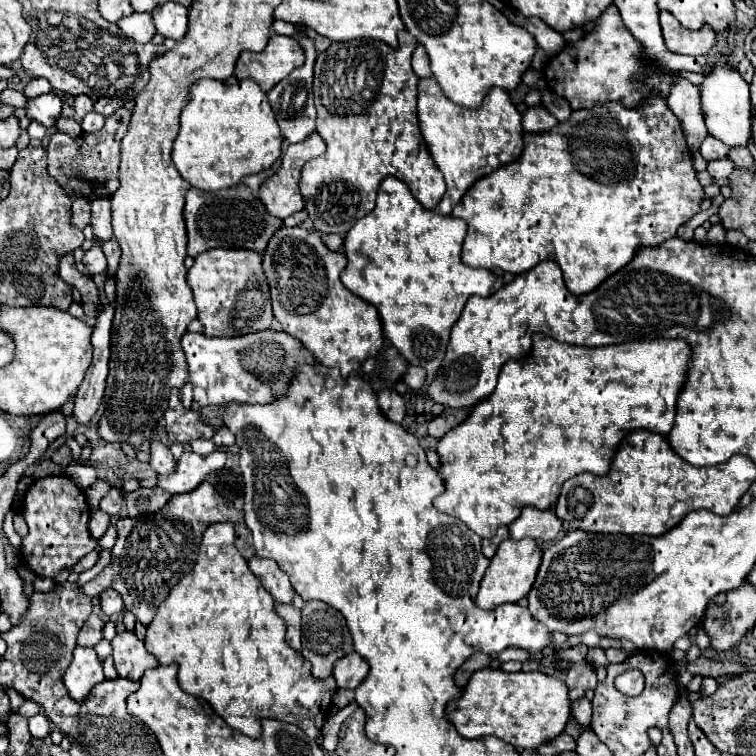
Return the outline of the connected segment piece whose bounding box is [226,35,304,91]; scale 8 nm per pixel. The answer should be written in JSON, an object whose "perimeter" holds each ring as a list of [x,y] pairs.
{"perimeter":[[[272,35],[264,51],[240,53],[234,75],[226,81],[226,85],[250,77],[264,91],[270,91],[278,81],[282,81],[288,73],[292,73],[302,63],[304,63],[304,51],[294,37]]]}

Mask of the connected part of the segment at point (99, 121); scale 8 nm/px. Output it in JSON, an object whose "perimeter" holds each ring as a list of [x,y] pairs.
{"perimeter":[[[92,111],[92,113],[88,113],[88,115],[84,117],[84,121],[82,121],[82,129],[84,129],[84,133],[96,133],[96,131],[102,129],[104,121],[106,121],[104,115],[98,115],[98,113]]]}

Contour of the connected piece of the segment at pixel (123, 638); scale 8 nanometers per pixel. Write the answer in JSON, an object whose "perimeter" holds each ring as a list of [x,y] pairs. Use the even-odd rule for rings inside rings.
{"perimeter":[[[120,631],[110,643],[114,667],[120,677],[138,681],[144,675],[144,671],[158,667],[158,661],[146,651],[144,641],[140,641],[134,633]]]}

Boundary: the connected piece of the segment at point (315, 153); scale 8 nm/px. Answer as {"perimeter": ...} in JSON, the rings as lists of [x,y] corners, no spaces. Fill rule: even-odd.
{"perimeter":[[[312,133],[308,141],[290,144],[286,153],[282,155],[280,169],[260,185],[258,195],[270,215],[286,219],[296,211],[304,209],[304,201],[298,191],[302,167],[306,161],[322,155],[324,151],[326,144],[318,133]]]}

